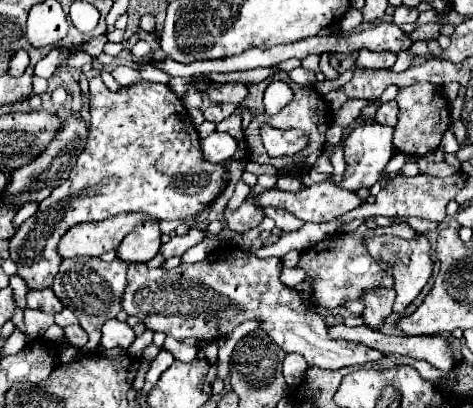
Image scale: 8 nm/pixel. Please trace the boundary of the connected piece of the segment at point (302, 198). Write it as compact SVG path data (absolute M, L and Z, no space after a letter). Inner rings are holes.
M313 184L313 186L305 186L301 188L299 192L283 192L279 188L269 188L269 190L263 190L261 194L249 194L247 202L259 206L259 208L265 208L265 206L273 206L273 208L283 208L283 210L289 210L293 216L297 216L299 220L303 222L329 222L353 208L357 208L359 204L363 204L363 200L359 200L355 196L355 192L349 192L349 190L343 190L335 184Z

